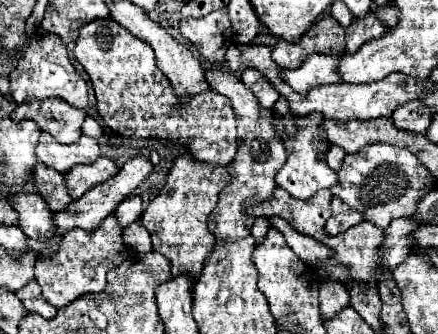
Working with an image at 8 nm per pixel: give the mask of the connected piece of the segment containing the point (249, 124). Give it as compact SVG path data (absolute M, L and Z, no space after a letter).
M207 70L205 78L207 82L211 82L211 88L215 92L231 100L237 116L237 154L235 160L231 162L233 180L231 186L227 186L227 190L223 190L223 194L219 196L219 204L215 206L209 218L209 230L215 236L215 240L233 242L239 238L247 238L251 234L255 218L247 214L247 208L257 202L265 202L267 198L273 198L273 190L277 188L275 174L285 162L285 146L275 126L275 112L269 108L263 110L253 92L247 90L245 84L233 72Z

